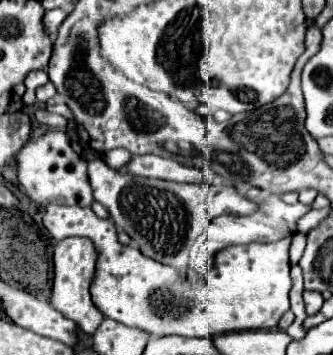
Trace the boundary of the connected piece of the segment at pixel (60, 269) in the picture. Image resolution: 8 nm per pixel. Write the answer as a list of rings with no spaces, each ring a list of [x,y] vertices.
[[[70,236],[56,244],[54,250],[54,288],[52,288],[52,306],[62,312],[66,318],[74,320],[78,328],[86,334],[94,334],[96,326],[100,326],[104,314],[94,306],[90,298],[90,284],[96,276],[96,260],[98,250],[90,238]]]

